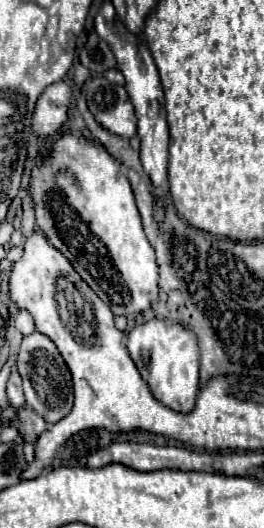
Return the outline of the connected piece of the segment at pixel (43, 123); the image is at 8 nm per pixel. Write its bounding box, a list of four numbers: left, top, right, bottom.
[33,81,71,139]

